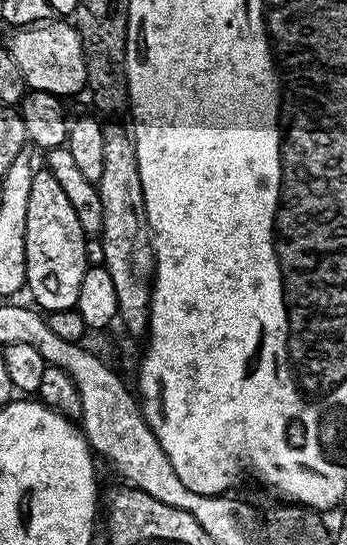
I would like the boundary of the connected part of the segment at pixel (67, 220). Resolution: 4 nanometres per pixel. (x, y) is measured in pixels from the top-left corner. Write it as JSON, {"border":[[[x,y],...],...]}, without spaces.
{"border":[[[46,167],[39,168],[32,179],[28,198],[25,284],[39,310],[52,314],[74,308],[80,295],[80,282],[88,268],[86,242],[88,236],[81,229],[63,188]]]}

